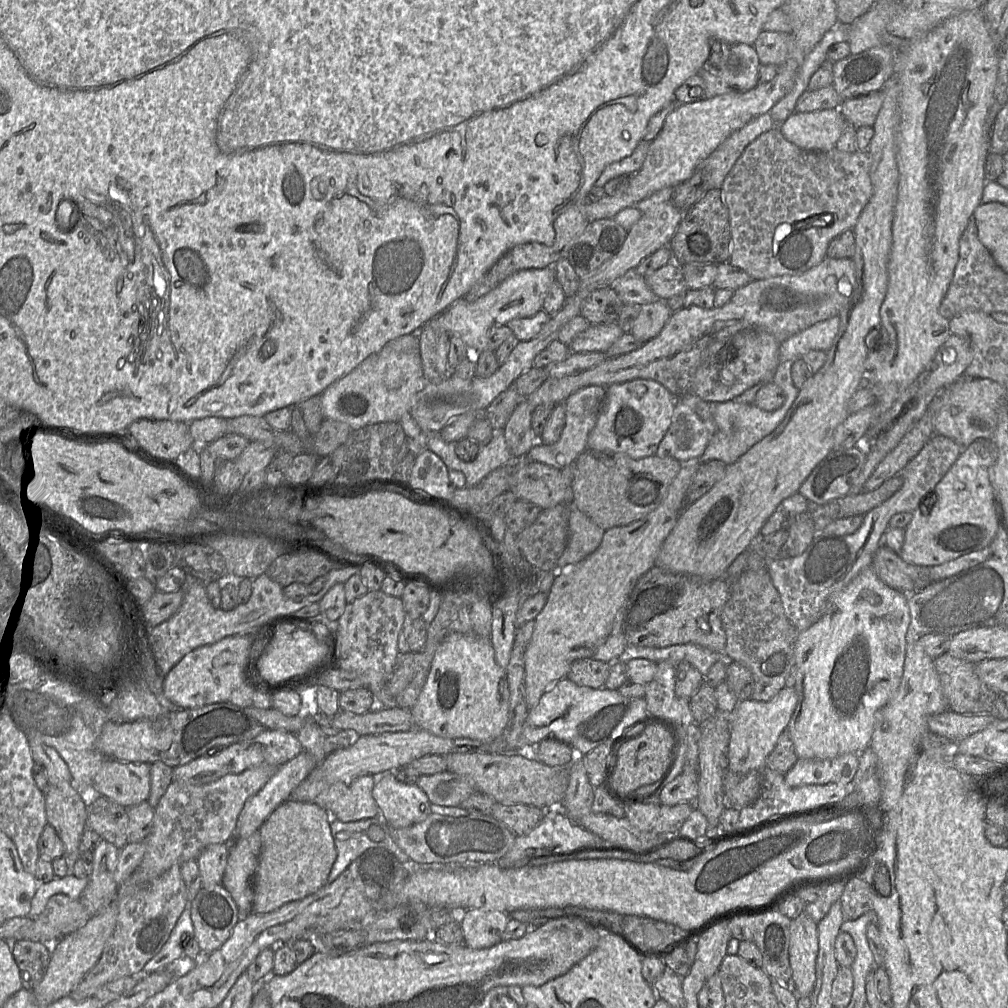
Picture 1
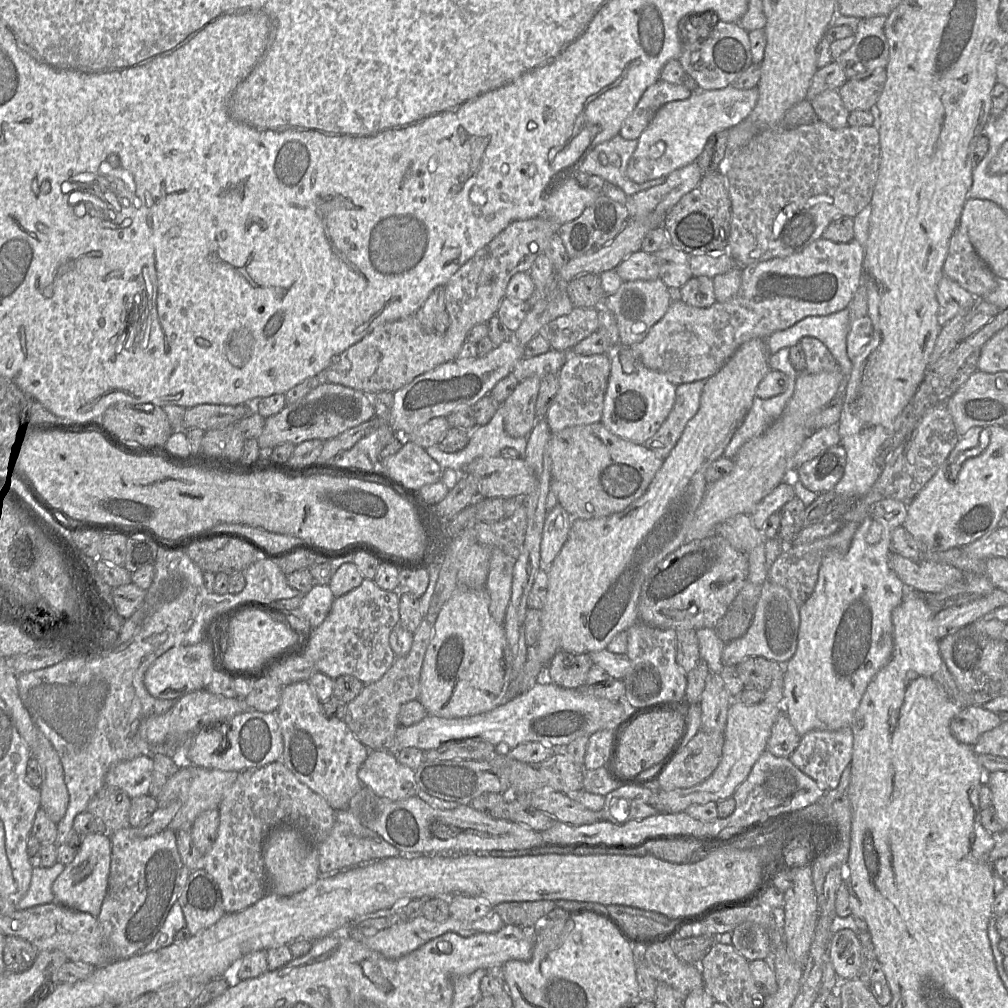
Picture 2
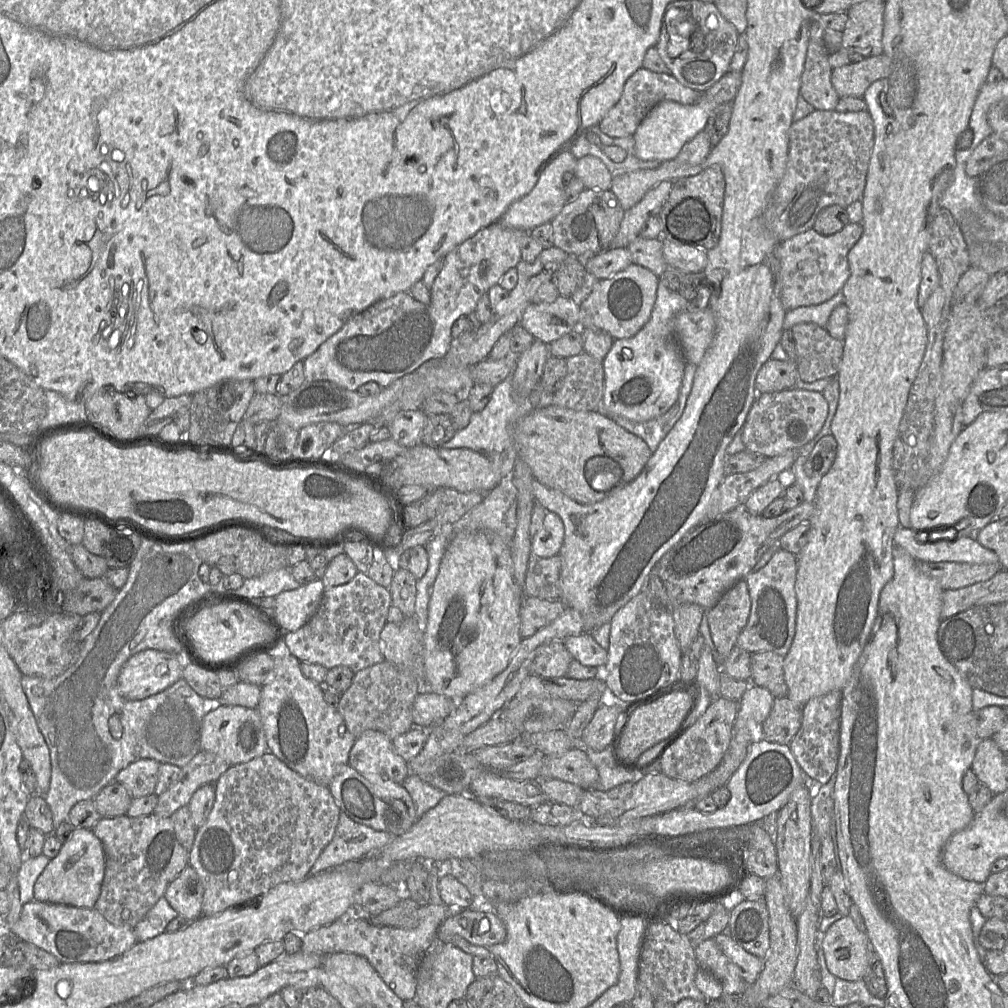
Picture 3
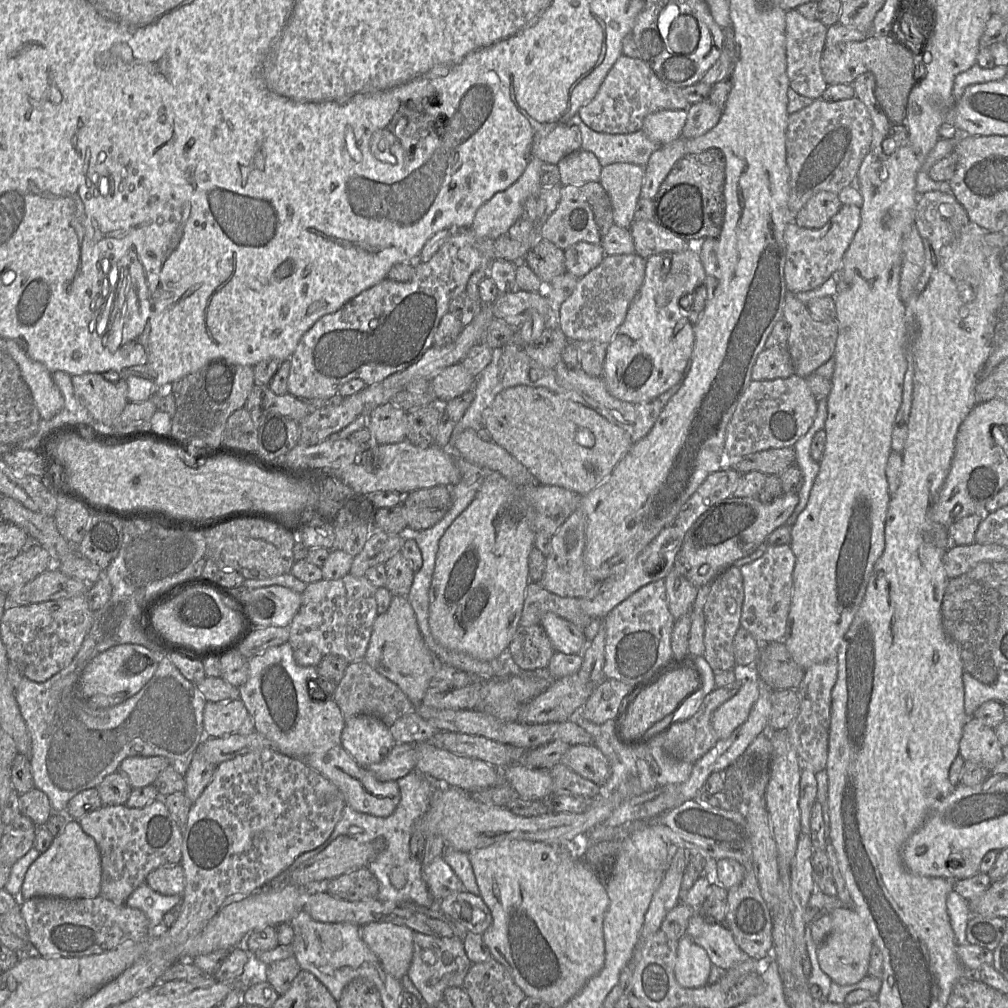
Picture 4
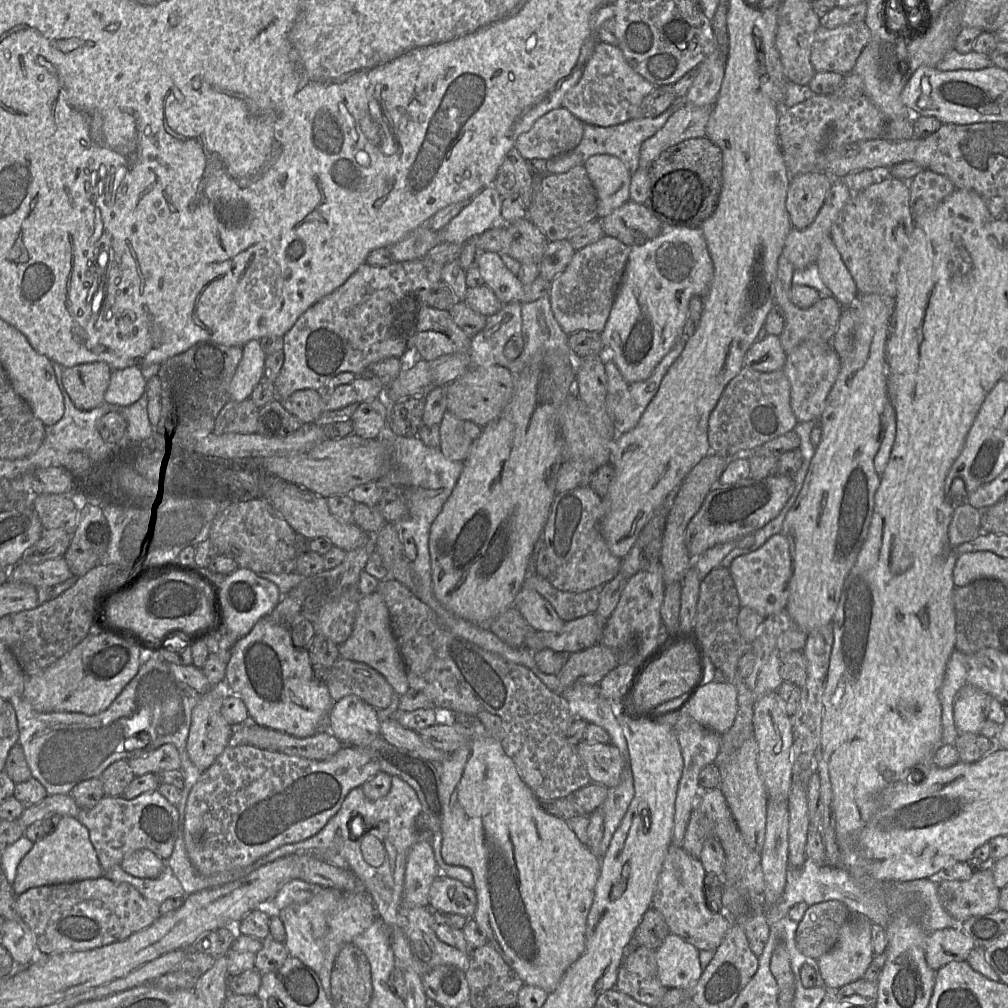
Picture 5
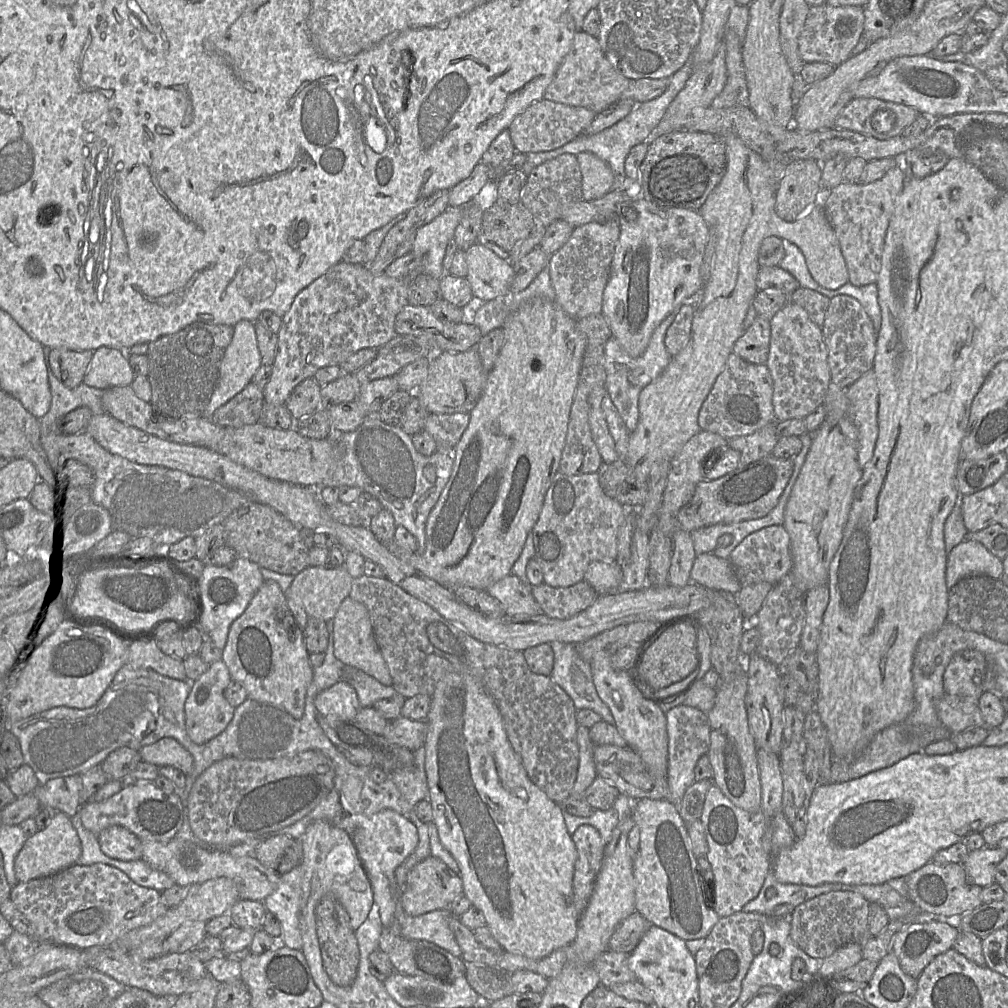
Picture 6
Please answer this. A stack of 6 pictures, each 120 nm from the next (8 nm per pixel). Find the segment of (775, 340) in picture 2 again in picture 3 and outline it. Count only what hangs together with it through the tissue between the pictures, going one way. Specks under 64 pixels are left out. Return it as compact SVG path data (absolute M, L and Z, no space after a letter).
M838 292L831 299L817 305L801 306L789 311L783 321L783 330L790 330L799 323L814 323L826 328L828 319L838 305L843 304L843 294Z

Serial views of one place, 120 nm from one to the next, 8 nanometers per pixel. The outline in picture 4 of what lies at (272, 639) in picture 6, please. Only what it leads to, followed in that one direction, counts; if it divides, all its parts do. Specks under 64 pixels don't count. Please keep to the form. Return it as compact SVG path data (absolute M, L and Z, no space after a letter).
M288 643L268 648L249 660L249 675L246 683L239 687L240 699L252 717L255 729L266 737L274 749L283 755L304 760L307 756L341 745L341 735L345 725L342 712L331 698L316 700L312 697L312 687L319 677L316 667L303 667L294 659L294 648Z

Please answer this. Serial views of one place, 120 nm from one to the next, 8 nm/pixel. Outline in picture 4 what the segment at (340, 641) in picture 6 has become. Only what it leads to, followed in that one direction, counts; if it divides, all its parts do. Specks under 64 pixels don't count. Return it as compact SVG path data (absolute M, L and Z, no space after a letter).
M392 596L388 610L376 617L364 661L398 685L414 706L421 703L430 688L435 667L433 654L425 643L416 614L406 597Z

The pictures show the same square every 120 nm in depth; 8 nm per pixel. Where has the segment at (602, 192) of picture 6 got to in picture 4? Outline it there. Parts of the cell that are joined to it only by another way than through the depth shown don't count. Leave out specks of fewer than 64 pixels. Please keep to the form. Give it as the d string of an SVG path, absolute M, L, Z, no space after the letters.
M614 163L602 167L598 183L610 197L614 224L629 228L635 219L641 197L645 168L632 163Z

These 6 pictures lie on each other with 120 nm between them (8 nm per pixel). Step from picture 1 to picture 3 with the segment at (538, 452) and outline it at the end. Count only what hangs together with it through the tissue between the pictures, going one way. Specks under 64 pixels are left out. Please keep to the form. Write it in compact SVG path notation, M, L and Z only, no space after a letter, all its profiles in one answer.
M582 352L566 358L567 374L552 404L579 411L603 408L603 361Z

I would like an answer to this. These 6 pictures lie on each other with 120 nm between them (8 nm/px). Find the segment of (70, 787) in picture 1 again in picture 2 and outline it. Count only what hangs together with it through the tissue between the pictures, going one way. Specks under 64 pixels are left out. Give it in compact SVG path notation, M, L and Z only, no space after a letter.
M40 730L39 746L31 753L31 757L38 762L42 771L41 808L57 825L67 811L69 792L58 753Z

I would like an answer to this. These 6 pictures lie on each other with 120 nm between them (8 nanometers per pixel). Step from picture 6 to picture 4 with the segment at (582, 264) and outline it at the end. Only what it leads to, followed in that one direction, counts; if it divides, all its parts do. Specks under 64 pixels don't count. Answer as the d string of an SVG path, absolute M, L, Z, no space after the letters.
M638 254L606 255L602 262L579 278L573 293L560 305L558 326L570 341L608 344L624 322L645 277L646 259Z

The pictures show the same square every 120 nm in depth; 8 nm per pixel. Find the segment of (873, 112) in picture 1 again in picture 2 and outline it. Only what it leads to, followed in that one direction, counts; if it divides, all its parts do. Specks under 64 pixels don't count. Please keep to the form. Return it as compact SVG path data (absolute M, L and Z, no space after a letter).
M882 70L881 77L874 72L862 80L847 80L838 90L846 109L870 111L881 96L886 82L886 71Z

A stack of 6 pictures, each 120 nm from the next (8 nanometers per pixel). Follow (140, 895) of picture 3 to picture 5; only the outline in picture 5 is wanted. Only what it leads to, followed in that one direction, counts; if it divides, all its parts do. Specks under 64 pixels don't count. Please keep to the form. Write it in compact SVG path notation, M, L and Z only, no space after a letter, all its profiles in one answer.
M154 790L132 800L105 795L93 808L81 809L77 820L88 829L106 875L115 866L120 866L126 856L141 849L150 850L164 861L168 860L178 835L179 815L178 808Z

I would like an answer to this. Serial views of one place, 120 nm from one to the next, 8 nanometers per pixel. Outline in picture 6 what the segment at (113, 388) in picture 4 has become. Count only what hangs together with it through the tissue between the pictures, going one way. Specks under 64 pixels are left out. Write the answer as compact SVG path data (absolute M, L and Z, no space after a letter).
M52 348L49 351L49 363L56 378L66 387L75 388L83 383L93 353L94 350Z

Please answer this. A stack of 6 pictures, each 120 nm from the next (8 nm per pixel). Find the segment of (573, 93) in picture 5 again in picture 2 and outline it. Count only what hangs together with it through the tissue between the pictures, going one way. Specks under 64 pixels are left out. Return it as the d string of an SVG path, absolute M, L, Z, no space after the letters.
M658 80L646 89L634 110L624 120L619 136L638 140L659 108L672 101L688 99L692 94L692 91L683 86Z

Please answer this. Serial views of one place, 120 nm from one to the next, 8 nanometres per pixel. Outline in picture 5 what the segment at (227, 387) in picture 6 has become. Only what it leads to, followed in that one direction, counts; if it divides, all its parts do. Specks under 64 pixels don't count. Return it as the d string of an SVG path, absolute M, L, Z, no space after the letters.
M259 340L242 347L242 358L230 384L231 401L249 399L264 375L265 353Z

